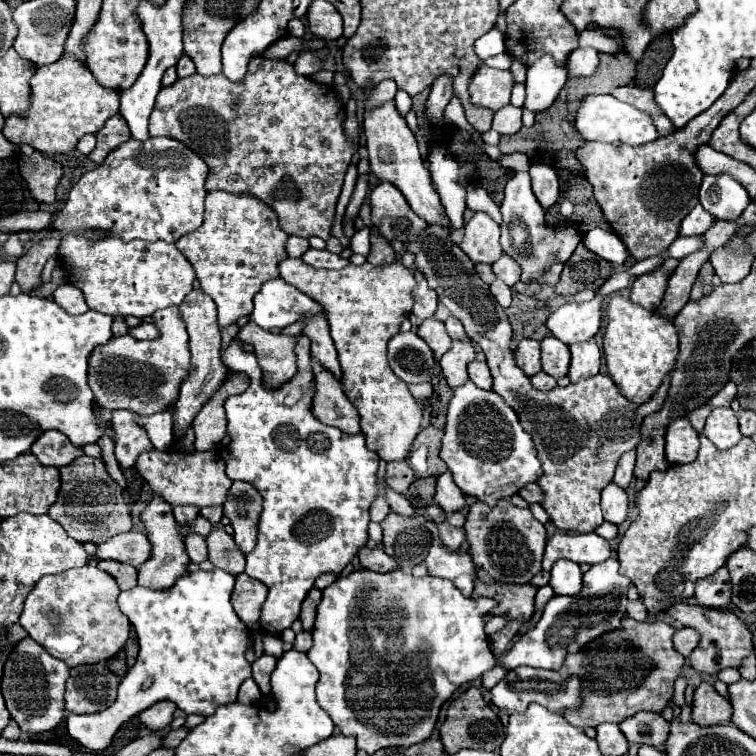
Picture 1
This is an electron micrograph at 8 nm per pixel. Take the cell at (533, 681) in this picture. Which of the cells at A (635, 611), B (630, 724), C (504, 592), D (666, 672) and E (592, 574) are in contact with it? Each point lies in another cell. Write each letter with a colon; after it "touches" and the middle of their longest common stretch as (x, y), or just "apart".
A: apart
B: apart
C: apart
D: touches (581, 690)
E: touches (536, 668)

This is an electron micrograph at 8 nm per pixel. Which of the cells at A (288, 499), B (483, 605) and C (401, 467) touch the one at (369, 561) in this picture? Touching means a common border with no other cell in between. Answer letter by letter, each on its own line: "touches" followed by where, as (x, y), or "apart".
A: touches (357, 552)
B: touches (376, 570)
C: apart

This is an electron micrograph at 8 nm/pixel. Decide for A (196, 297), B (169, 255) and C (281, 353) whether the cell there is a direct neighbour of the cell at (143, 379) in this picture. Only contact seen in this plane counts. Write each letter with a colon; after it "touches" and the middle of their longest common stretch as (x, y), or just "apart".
A: touches (189, 351)
B: touches (164, 308)
C: apart

